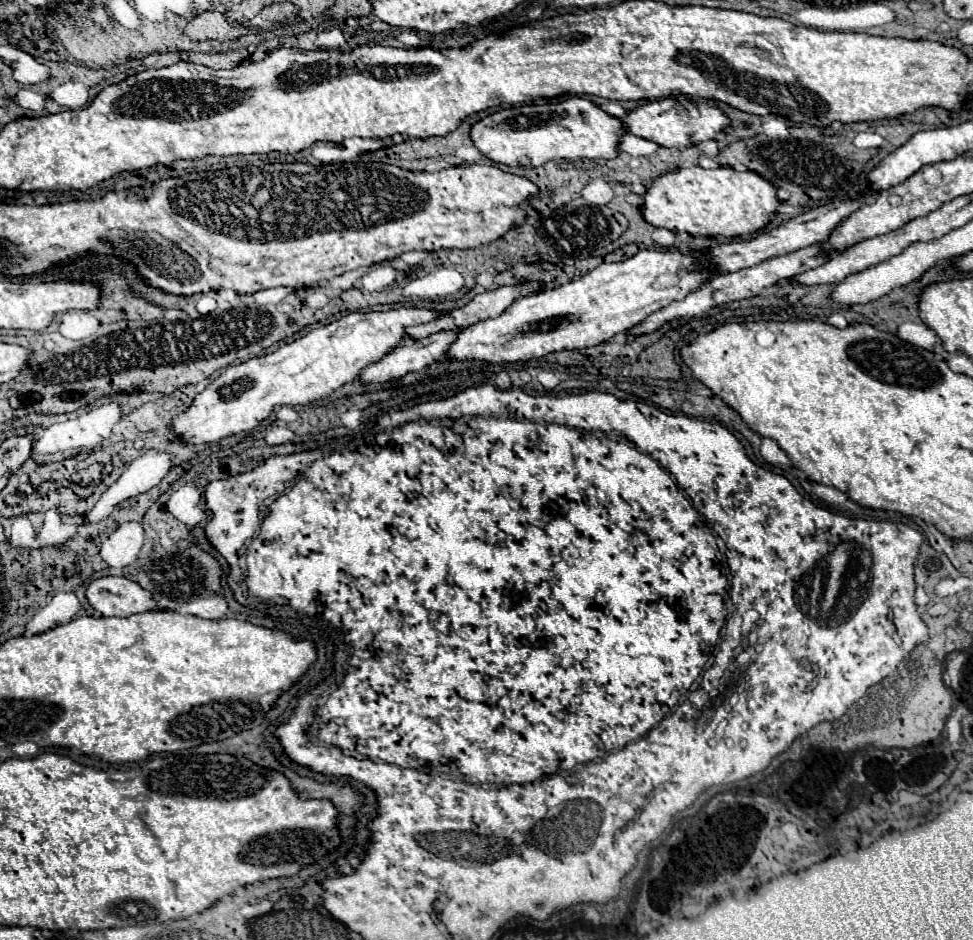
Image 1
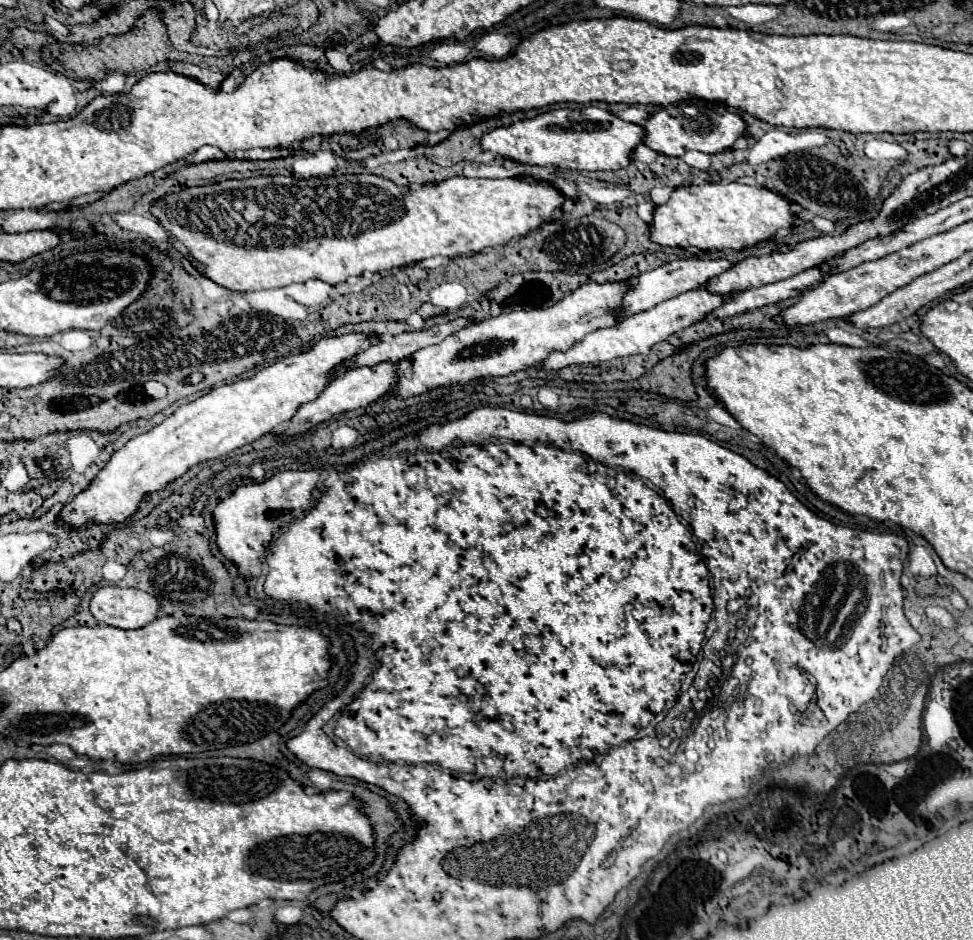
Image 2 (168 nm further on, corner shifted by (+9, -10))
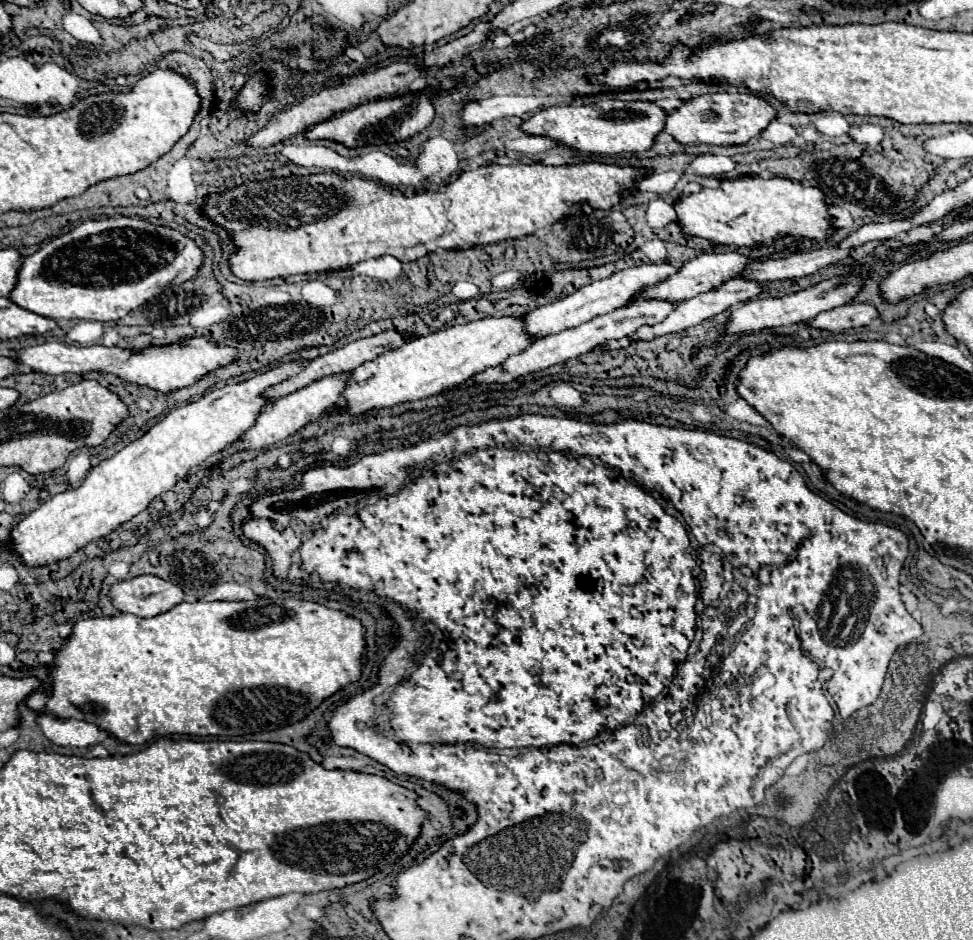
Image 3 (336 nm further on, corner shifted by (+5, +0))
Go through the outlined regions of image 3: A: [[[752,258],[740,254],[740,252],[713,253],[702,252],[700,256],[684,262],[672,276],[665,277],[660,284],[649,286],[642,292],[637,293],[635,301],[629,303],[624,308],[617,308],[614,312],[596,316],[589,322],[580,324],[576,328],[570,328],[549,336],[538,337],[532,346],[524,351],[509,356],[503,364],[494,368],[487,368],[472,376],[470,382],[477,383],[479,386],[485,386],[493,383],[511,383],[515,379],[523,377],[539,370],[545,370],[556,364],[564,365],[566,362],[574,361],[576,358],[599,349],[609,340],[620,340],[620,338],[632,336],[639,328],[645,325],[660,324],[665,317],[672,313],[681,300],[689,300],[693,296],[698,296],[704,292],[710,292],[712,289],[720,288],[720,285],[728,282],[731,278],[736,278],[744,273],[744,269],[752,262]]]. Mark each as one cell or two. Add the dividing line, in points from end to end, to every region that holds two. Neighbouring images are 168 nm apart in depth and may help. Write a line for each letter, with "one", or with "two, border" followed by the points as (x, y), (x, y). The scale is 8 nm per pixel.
A: two, border (636, 299), (670, 299), (676, 303)

